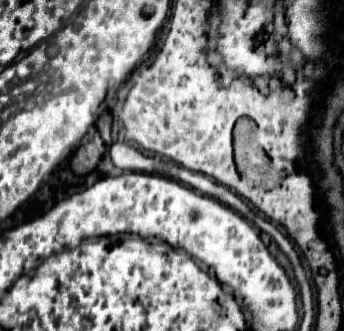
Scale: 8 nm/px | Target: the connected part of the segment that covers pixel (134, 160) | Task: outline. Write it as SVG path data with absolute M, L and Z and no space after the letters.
M114 144L110 148L110 158L112 158L114 166L120 168L120 170L132 170L132 172L138 170L138 172L152 174L154 168L156 168L160 172L160 162L140 154L136 148L126 146L126 144Z

